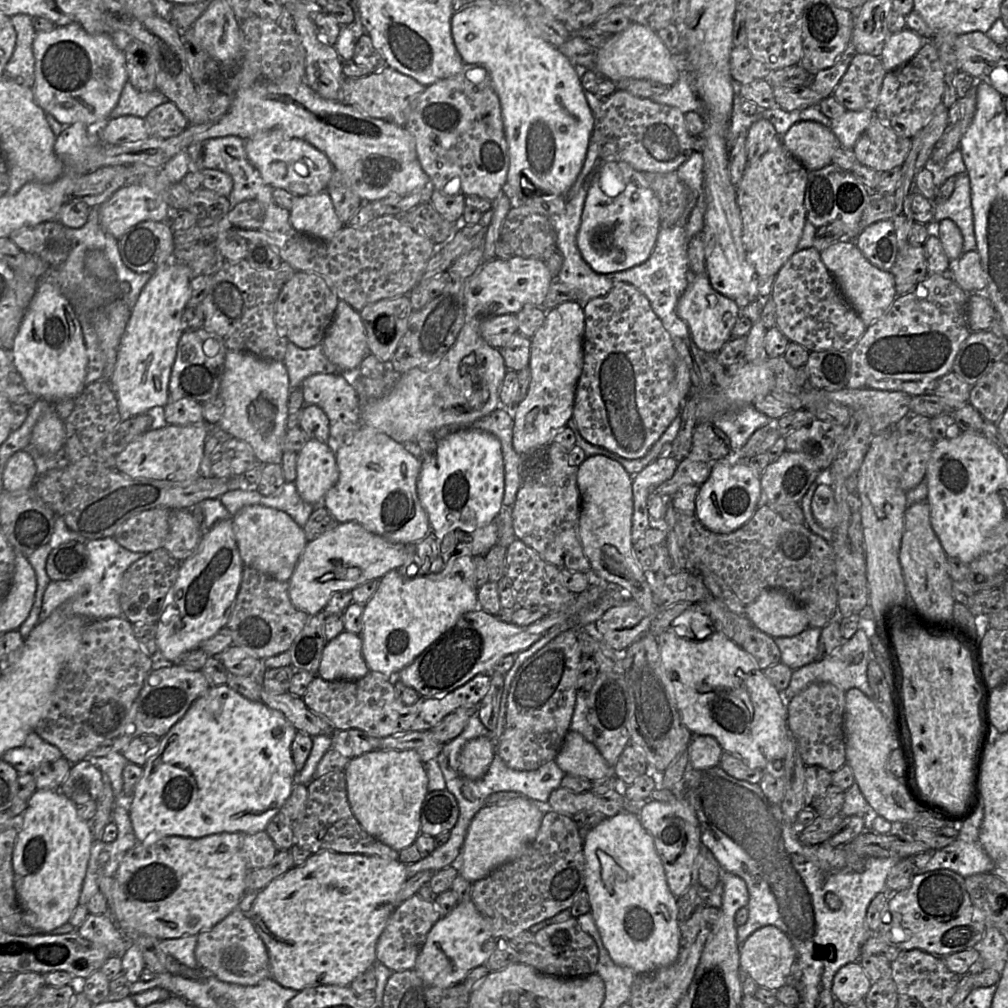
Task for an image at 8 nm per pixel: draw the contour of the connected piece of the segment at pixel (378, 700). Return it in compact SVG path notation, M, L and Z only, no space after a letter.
M370 671L355 681L327 681L316 675L302 699L309 709L326 719L334 730L358 729L384 738L394 734L431 730L460 707L478 707L488 691L490 681L490 674L477 674L449 693L441 696L420 696L417 702L407 706L397 697L394 680L380 672Z

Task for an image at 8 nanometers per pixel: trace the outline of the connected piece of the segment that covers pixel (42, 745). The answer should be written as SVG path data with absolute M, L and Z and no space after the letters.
M34 730L28 734L22 746L7 750L2 759L19 774L33 774L43 763L53 762L61 757L64 757L61 750L43 740Z

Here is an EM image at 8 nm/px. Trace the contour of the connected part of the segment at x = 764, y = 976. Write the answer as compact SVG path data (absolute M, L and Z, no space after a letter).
M766 925L752 933L740 946L740 968L745 970L758 986L780 989L796 961L796 951L789 938L776 926Z

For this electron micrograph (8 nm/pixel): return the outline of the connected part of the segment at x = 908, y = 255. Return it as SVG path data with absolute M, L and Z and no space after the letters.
M908 243L900 247L891 273L898 296L913 292L930 275L924 246Z

